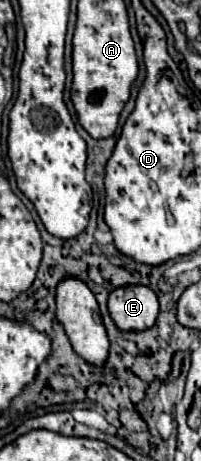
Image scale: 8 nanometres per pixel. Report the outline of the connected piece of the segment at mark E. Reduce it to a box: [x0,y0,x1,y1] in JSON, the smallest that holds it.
[109,285,159,331]

